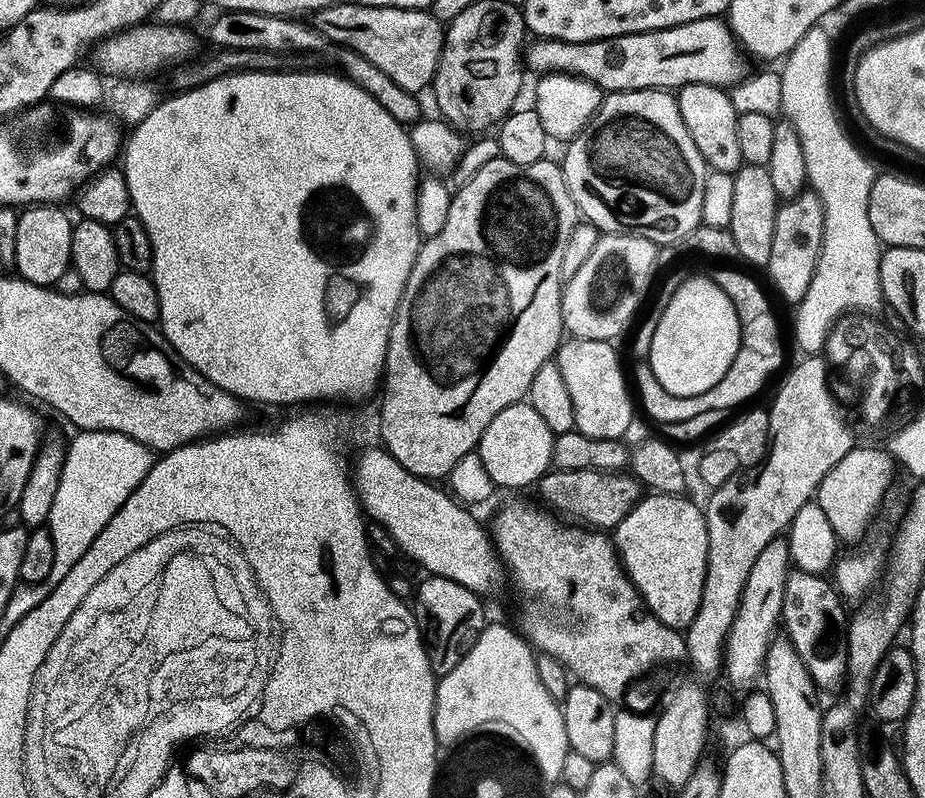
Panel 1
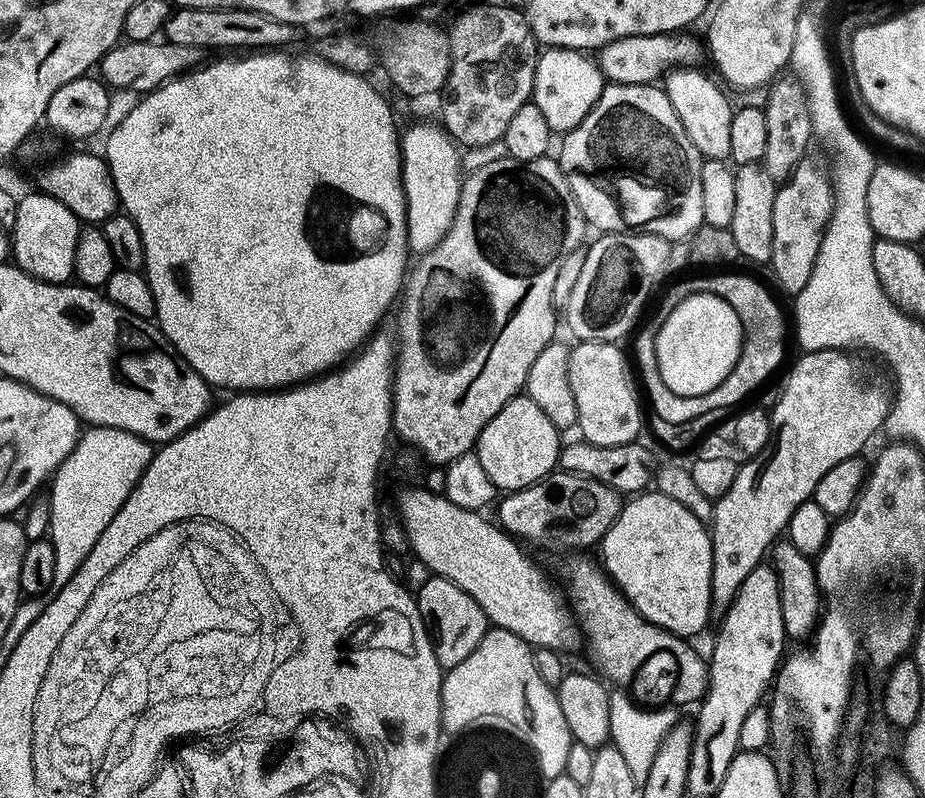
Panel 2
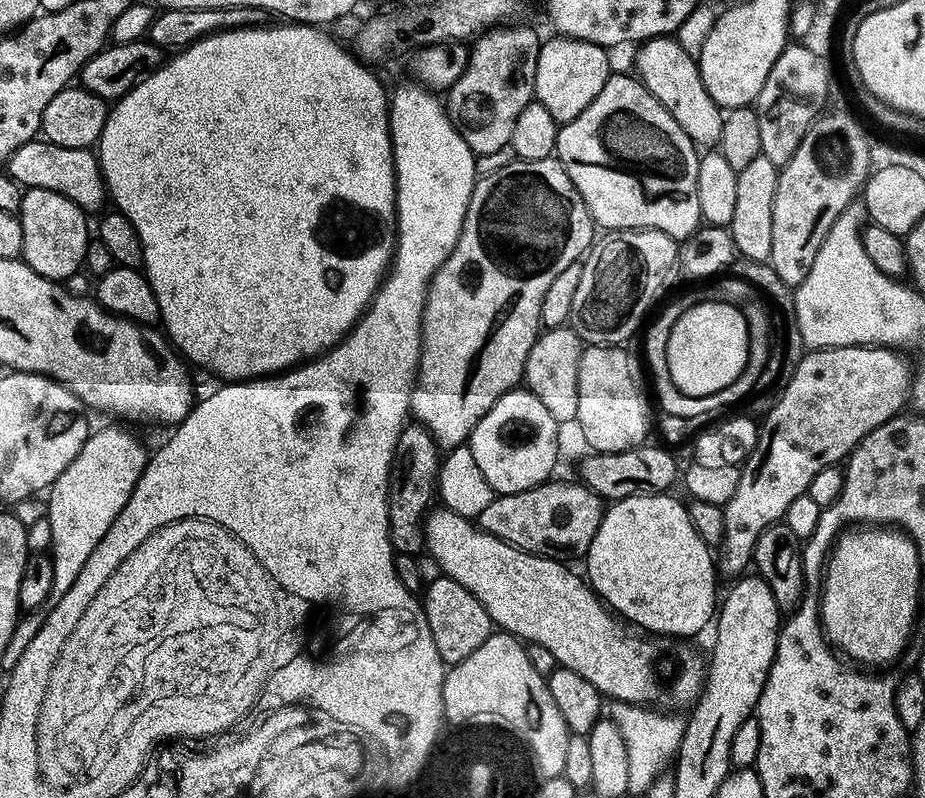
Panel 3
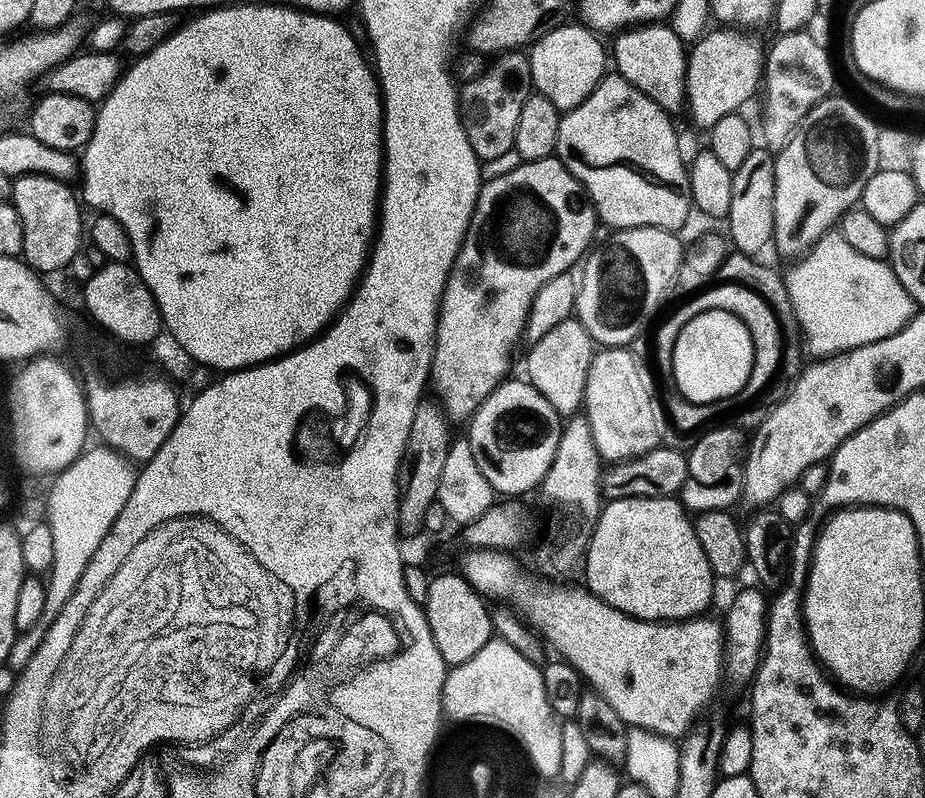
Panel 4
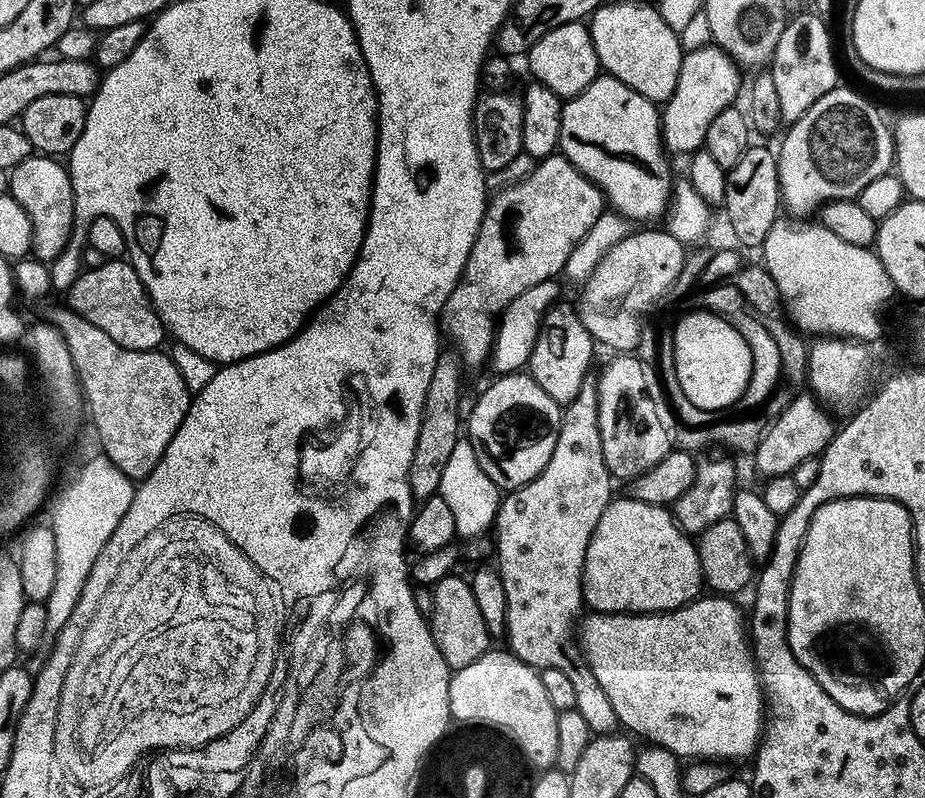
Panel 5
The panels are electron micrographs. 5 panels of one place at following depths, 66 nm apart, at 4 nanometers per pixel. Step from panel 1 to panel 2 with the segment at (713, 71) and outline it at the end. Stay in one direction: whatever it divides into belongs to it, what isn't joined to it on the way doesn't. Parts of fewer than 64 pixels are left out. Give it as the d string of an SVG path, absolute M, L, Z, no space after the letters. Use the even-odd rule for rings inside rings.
M654 34L653 36L627 36L618 38L598 49L598 63L605 81L613 84L650 84L674 68L690 68L705 59L706 48L688 34Z

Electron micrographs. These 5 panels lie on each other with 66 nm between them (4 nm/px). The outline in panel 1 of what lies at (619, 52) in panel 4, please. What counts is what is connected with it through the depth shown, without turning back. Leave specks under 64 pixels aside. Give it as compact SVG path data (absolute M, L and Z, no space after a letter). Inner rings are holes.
M688 84L679 89L678 99L682 122L686 122L686 130L690 130L690 138L694 138L694 146L698 146L705 164L713 172L735 174L744 159L738 146L738 115L729 93L709 84Z

